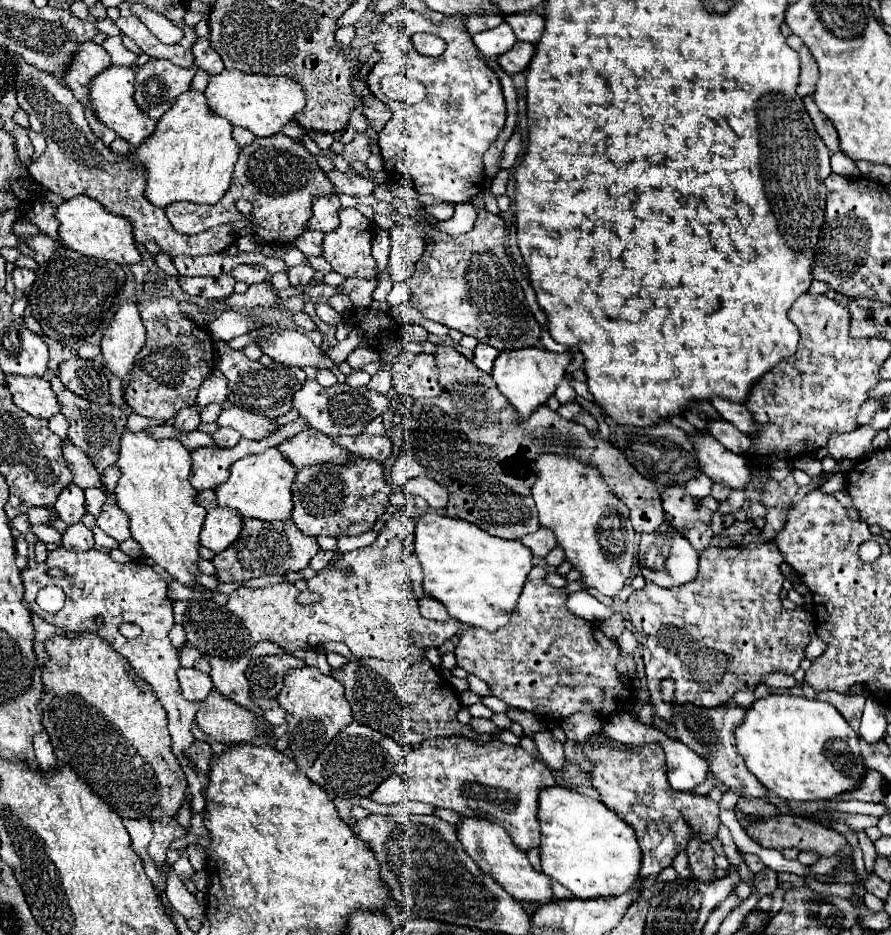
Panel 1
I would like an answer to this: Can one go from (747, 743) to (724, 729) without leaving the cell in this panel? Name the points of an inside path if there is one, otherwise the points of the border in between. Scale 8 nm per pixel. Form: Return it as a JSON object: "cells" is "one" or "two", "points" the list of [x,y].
{"cells":"two","points":[[747,709],[743,724],[735,729],[735,743],[748,770],[767,791]]}

